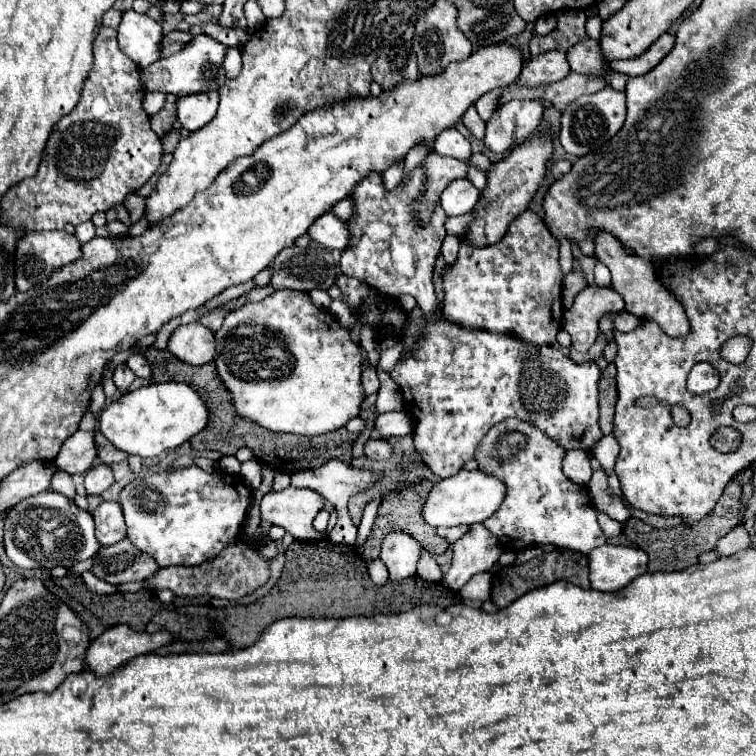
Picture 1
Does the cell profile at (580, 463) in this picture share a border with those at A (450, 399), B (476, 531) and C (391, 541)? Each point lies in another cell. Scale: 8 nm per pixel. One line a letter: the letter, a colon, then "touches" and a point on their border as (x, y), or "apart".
A: touches (579, 448)
B: apart
C: apart

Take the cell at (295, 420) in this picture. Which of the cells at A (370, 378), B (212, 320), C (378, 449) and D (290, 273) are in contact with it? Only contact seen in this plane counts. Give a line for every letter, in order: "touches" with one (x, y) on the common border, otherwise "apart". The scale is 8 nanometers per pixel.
A: touches (361, 384)
B: touches (221, 324)
C: apart
D: touches (292, 289)

